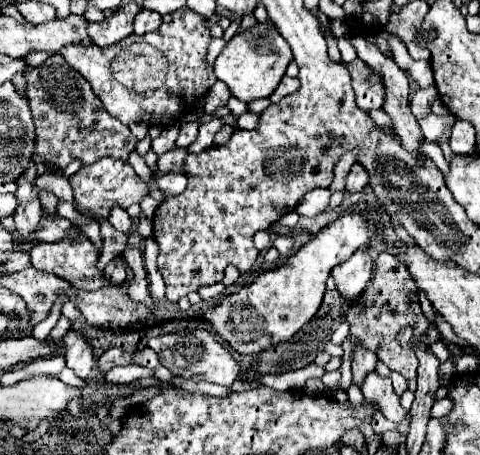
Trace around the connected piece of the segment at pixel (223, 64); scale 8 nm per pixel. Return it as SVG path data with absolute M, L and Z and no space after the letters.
M258 23L254 29L240 31L232 37L232 41L218 55L214 73L220 81L228 85L230 93L236 99L248 103L252 99L270 97L272 91L278 87L280 79L284 77L290 61L292 61L292 51L286 39L282 39L282 35L276 29L268 29L266 25Z

